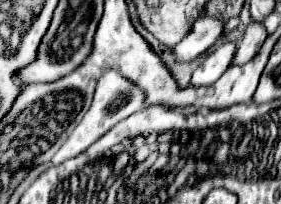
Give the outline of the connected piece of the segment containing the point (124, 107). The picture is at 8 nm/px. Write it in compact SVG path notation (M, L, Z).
M113 70L105 72L97 82L97 92L95 92L95 98L93 98L89 112L83 116L83 120L77 124L77 128L71 132L71 136L65 140L65 144L57 150L57 154L53 156L53 164L61 164L73 156L79 156L93 142L97 142L103 134L107 134L117 122L125 120L127 116L131 116L143 108L145 108L145 92L137 84L129 82L127 78L123 78L121 74L117 74Z

